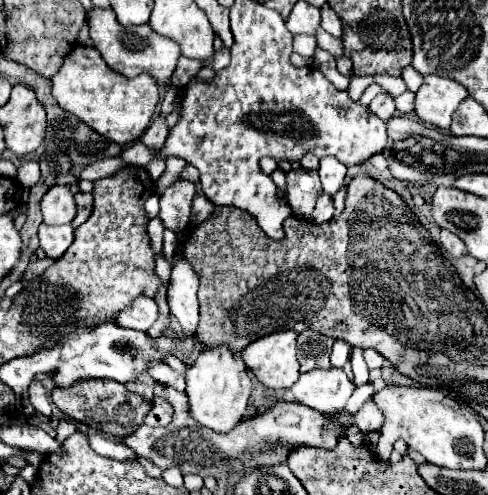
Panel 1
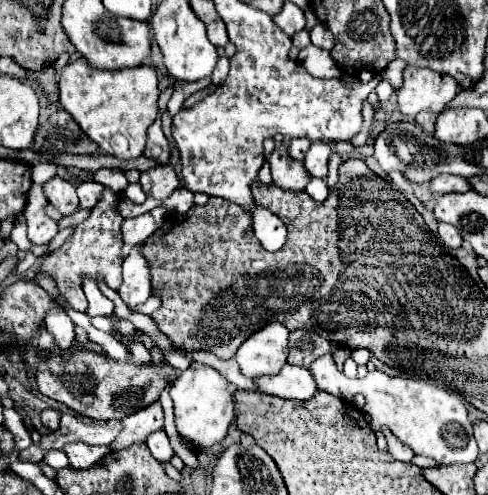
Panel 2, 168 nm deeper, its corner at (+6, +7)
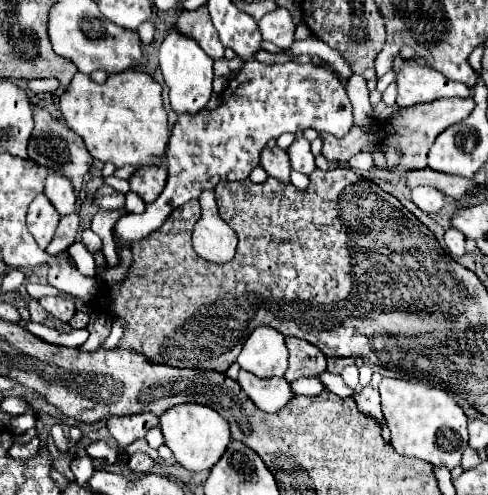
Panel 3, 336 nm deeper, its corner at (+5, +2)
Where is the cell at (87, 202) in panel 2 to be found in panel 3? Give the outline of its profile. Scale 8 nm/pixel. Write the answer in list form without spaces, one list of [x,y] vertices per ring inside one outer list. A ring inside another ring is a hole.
[[[101,186],[95,194],[93,194],[93,204],[101,210],[115,210],[115,208],[123,208],[125,206],[125,194],[113,190],[111,186]]]

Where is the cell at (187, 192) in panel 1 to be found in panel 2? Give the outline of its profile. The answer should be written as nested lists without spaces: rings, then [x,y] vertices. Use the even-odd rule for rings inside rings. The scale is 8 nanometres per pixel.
[[[168,163],[168,165],[156,165],[148,171],[144,171],[140,175],[140,185],[146,195],[164,201],[172,195],[174,189],[180,187],[180,181],[178,181],[174,167]]]

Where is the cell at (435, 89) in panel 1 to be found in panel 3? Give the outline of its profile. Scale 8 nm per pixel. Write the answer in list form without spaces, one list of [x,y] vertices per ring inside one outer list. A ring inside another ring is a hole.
[[[413,60],[403,66],[397,76],[397,106],[411,108],[421,102],[433,102],[439,98],[469,96],[471,88],[463,82],[455,82],[439,74],[431,66],[415,64]]]

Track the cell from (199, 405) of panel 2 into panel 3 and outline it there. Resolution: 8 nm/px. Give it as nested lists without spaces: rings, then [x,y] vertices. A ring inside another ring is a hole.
[[[195,402],[177,404],[177,406],[169,408],[159,420],[161,420],[159,426],[163,430],[165,444],[173,450],[175,460],[183,468],[193,470],[193,472],[201,472],[201,470],[215,466],[219,462],[219,458],[223,456],[227,444],[231,442],[229,424],[225,422],[225,418],[205,404],[195,404]]]

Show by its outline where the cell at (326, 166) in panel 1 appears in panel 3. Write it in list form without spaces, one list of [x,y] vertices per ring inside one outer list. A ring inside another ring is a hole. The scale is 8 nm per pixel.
[[[297,138],[289,148],[287,148],[287,154],[291,158],[291,166],[293,170],[297,172],[303,172],[303,174],[311,174],[315,170],[315,154],[311,152],[311,146],[305,138]]]

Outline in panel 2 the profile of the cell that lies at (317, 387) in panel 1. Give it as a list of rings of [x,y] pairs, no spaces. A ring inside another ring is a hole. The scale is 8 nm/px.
[[[284,365],[278,375],[272,377],[256,377],[254,379],[258,393],[280,397],[286,401],[308,401],[316,391],[316,381],[310,375],[310,369],[296,367],[296,365]]]

